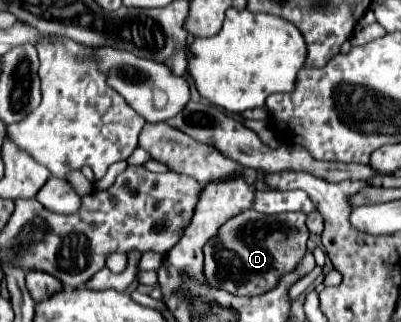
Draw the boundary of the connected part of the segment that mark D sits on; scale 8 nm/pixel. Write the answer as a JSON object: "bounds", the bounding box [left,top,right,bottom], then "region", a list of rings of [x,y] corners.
{"bounds":[204,211,308,295],"region":[[[246,211],[232,217],[204,247],[204,275],[214,287],[226,289],[236,295],[260,295],[276,285],[276,279],[302,259],[306,253],[308,227],[306,215],[302,211],[280,213],[276,217],[266,217],[258,211]]]}

